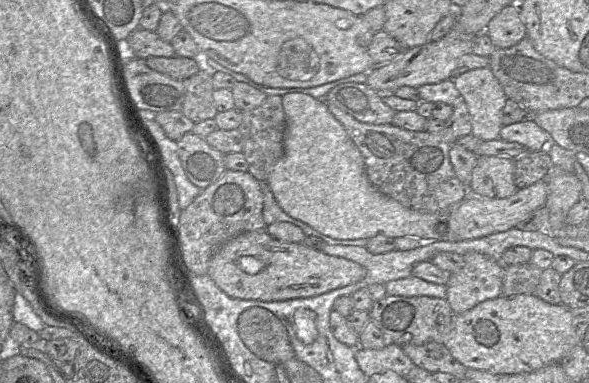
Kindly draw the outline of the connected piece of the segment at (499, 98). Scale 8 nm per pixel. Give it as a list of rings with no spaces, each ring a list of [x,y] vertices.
[[[490,67],[462,73],[454,77],[453,82],[467,105],[471,134],[481,141],[499,138],[502,110],[508,98]]]

